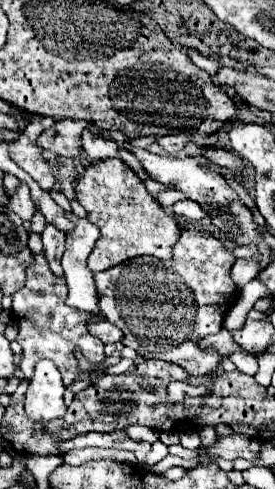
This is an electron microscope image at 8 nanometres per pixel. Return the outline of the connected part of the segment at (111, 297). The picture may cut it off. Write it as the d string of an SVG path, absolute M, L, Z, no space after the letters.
M182 228L180 232L184 234L176 244L174 258L168 262L160 262L152 256L138 256L126 260L126 264L118 264L106 272L94 274L100 294L100 312L108 322L124 332L122 344L136 350L138 356L146 360L164 360L178 364L192 376L210 376L220 366L222 356L216 350L200 348L198 342L206 334L220 332L226 312L236 304L240 290L230 278L230 268L234 266L236 258L224 248L218 238L206 234L204 230Z

